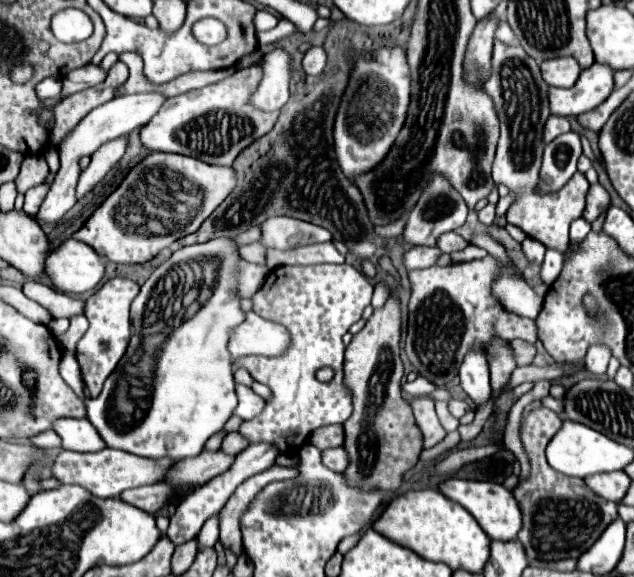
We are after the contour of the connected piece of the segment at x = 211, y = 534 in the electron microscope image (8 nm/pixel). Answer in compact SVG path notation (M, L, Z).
M212 516L206 520L204 528L200 530L200 538L198 538L198 550L204 548L212 548L216 544L218 538L218 516Z

